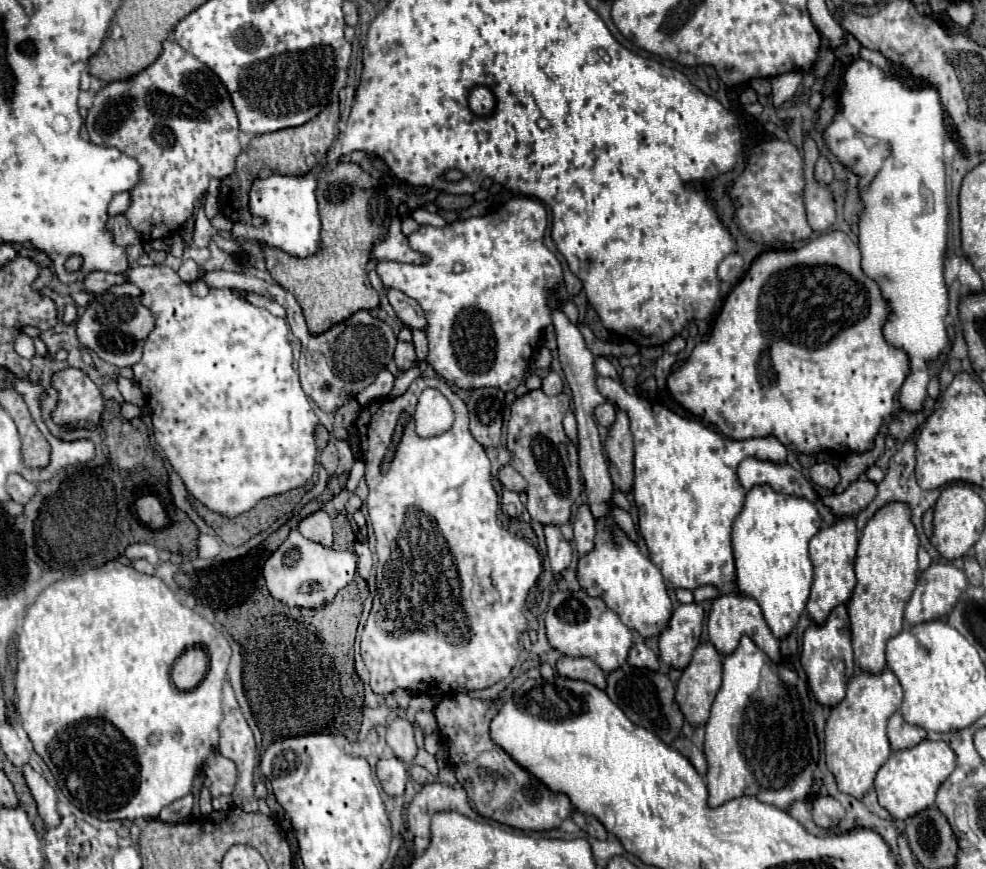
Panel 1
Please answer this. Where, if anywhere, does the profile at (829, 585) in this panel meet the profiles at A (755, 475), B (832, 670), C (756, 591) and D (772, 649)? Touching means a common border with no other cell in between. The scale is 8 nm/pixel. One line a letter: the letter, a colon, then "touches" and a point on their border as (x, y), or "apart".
A: touches (832, 524)
B: touches (827, 617)
C: touches (812, 567)
D: apart

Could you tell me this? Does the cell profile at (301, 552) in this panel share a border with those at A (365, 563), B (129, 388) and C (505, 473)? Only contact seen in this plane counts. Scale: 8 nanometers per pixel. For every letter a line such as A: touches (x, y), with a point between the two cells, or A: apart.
A: touches (356, 562)
B: apart
C: apart

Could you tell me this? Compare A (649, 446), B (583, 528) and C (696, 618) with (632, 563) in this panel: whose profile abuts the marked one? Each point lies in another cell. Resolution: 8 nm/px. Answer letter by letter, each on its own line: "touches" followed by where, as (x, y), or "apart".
A: touches (658, 569)
B: touches (594, 541)
C: touches (668, 624)

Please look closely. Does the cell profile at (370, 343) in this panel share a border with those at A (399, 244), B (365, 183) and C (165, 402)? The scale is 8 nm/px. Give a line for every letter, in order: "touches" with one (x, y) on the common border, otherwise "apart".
A: apart
B: touches (338, 323)
C: touches (304, 392)

